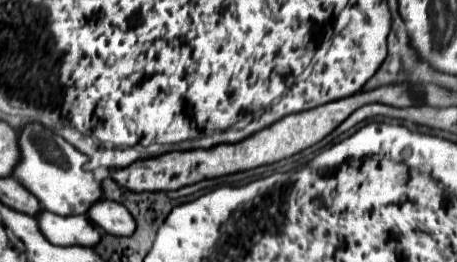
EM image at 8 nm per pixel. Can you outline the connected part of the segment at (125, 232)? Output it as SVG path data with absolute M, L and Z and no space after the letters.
M103 199L97 205L93 205L89 209L89 217L109 235L131 237L137 229L133 215L121 203L115 203L109 199Z

